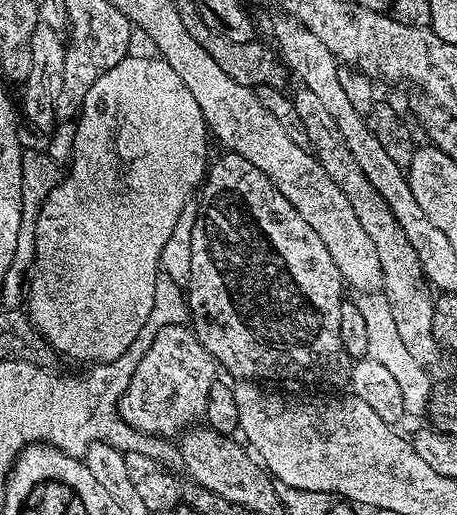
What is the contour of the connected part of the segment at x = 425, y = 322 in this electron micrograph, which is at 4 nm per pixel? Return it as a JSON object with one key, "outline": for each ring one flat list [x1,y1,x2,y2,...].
{"outline":[[302,87,296,90,296,93,293,93,295,110,303,124,305,135,309,135,309,143,315,158,319,160,321,167,325,167,329,179,333,179,333,183,345,193,353,206,353,211,356,212,357,219,361,222,361,227,369,239,373,240,381,263,383,296,390,305,390,314,397,326,397,335,400,336,401,343,408,348,409,355,420,361,424,360,425,348,431,344,431,336,434,334,432,321,435,304,417,253,413,250,404,229,389,210,384,197,365,177,365,171,361,171,357,159,353,159,353,151,349,151,349,143,345,143,333,115,329,115,329,110,321,103,321,99,317,99,317,95,313,95,313,91]]}

